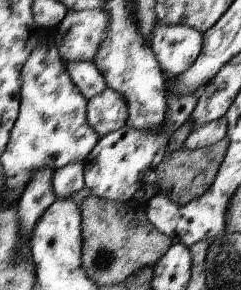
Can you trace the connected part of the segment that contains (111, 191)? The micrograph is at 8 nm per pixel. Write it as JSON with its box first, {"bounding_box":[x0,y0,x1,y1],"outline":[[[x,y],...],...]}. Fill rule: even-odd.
{"bounding_box":[83,88,198,203],"outline":[[[167,88],[167,109],[165,123],[161,129],[151,131],[135,129],[124,125],[121,129],[109,132],[100,137],[88,158],[83,162],[85,186],[94,195],[111,201],[128,203],[133,200],[133,194],[146,183],[152,183],[157,166],[164,160],[167,144],[171,134],[176,132],[186,121],[190,120],[195,109],[198,94],[173,95]]]}

